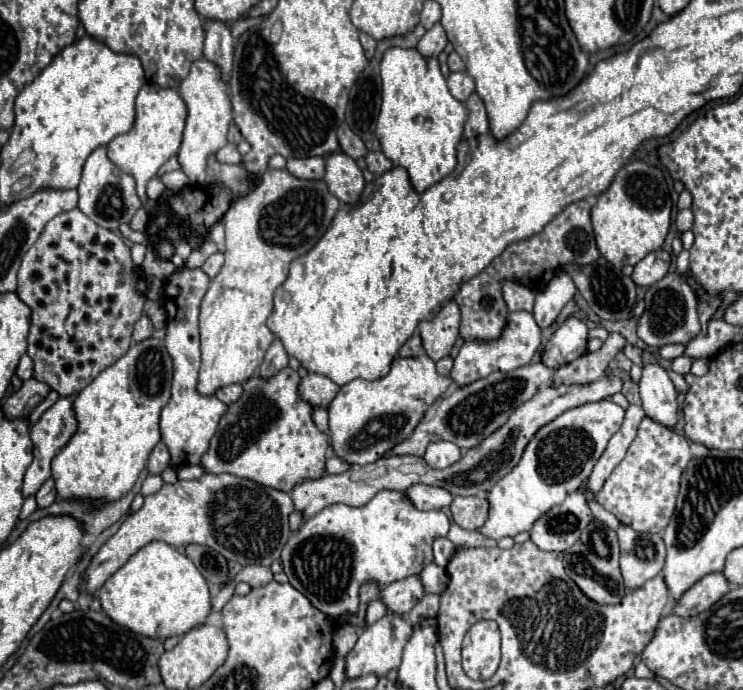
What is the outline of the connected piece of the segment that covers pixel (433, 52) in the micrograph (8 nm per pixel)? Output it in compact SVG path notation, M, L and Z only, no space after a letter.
M437 23L433 29L429 29L421 41L417 43L417 51L423 55L423 57L437 57L447 45L447 35L445 35L445 29L441 27L441 23Z

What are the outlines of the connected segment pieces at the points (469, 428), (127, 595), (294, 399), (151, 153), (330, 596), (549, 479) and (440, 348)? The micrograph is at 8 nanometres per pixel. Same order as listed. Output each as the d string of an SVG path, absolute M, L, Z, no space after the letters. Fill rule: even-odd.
M535 363L505 373L491 373L489 377L477 379L465 387L453 387L435 403L431 413L417 425L413 435L407 441L395 445L395 449L391 449L391 453L385 453L385 457L393 457L393 455L423 457L425 447L431 441L451 441L461 449L475 447L477 443L481 443L481 439L489 437L495 429L499 429L517 405L531 399L533 393L543 383L551 383L551 373L555 371L557 369L547 369L547 365L543 363Z
M153 541L137 551L101 585L97 597L111 621L139 635L159 639L183 635L203 625L211 611L211 595L203 575L187 555L163 541Z
M291 367L281 369L271 379L263 379L261 375L253 375L251 379L247 379L243 383L243 395L239 397L239 401L231 403L227 407L227 413L221 417L217 433L211 439L209 451L203 455L201 465L209 473L231 473L285 493L291 493L291 489L295 489L299 481L323 477L329 435L319 431L317 425L311 421L313 405L307 405L307 401L299 397L299 381L299 373Z
M147 83L141 87L135 103L135 123L129 133L117 135L109 145L107 145L107 157L125 173L133 175L137 181L137 195L143 205L147 205L149 197L145 193L145 185L151 177L157 175L159 167L169 161L169 157L177 155L181 139L183 139L183 129L185 129L185 119L187 119L187 107L183 99L179 97L177 89L165 89L155 83Z
M379 491L367 505L349 507L349 505L329 505L321 513L305 521L299 533L293 533L287 545L283 547L281 561L283 571L289 577L289 583L301 591L317 609L327 613L331 619L337 619L341 613L357 611L359 605L359 585L373 579L381 585L401 581L411 575L419 575L423 565L433 563L431 545L435 539L449 533L447 515L435 515L435 511L419 511L411 505L411 499L401 491Z
M603 399L569 409L541 427L529 441L519 465L499 479L489 491L489 519L479 533L499 541L501 537L513 537L521 531L529 531L543 513L547 513L553 505L563 503L571 491L583 485L593 465L603 455L611 435L623 425L623 417L625 409L611 399Z
M451 299L431 321L419 323L419 335L423 337L425 353L433 361L439 361L451 353L459 337L459 321L461 321L459 305Z

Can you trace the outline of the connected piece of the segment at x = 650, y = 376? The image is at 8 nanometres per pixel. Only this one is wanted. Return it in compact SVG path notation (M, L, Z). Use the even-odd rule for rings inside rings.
M659 363L643 365L639 391L647 417L665 427L673 427L677 423L677 389Z

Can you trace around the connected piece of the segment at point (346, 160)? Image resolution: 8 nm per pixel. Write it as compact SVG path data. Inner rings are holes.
M335 151L327 157L323 179L329 191L343 203L355 203L365 187L363 171L351 157L341 151Z

